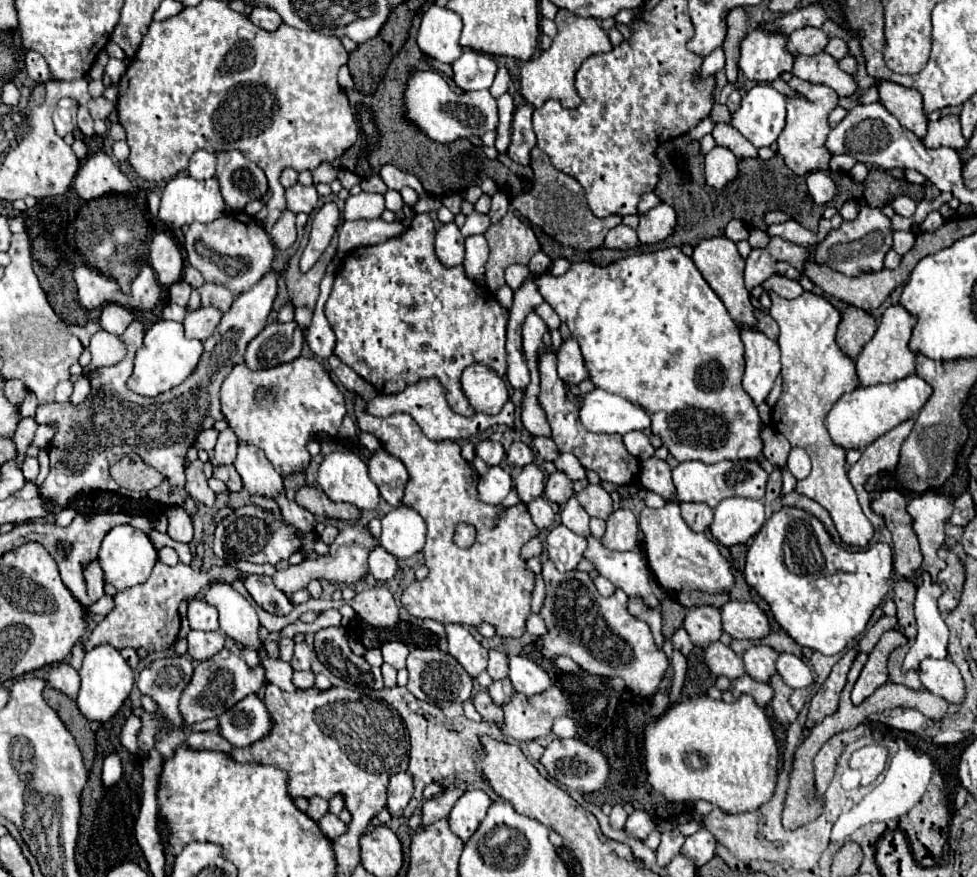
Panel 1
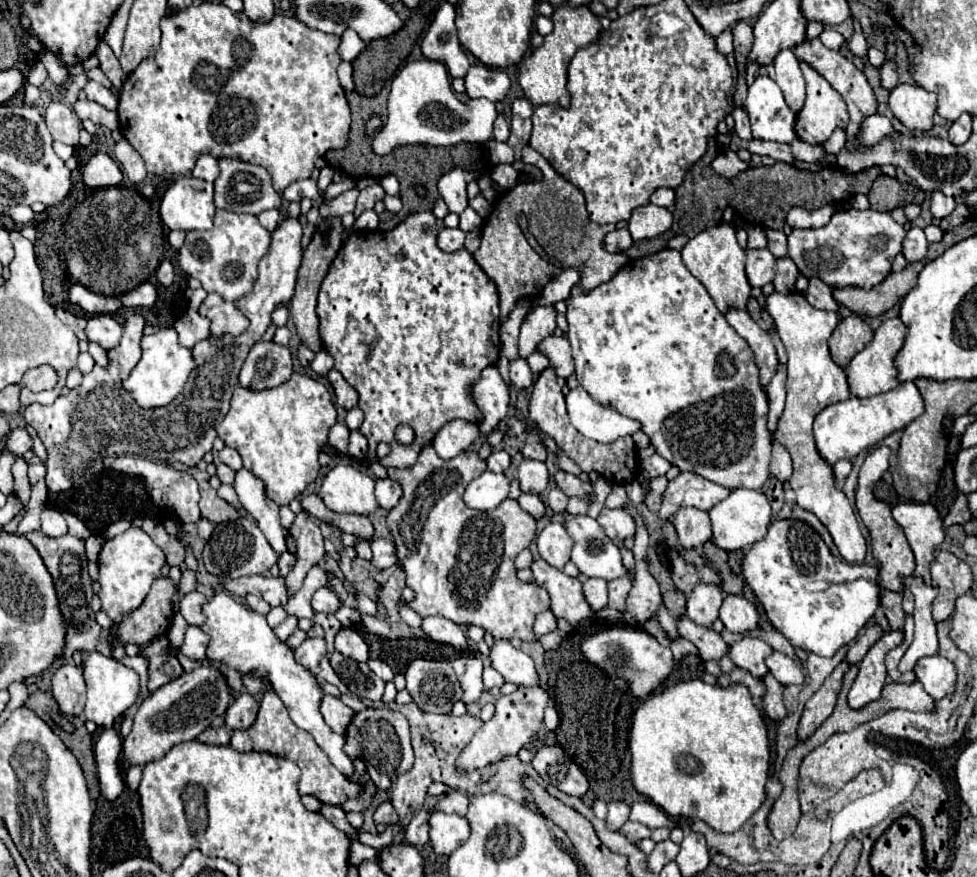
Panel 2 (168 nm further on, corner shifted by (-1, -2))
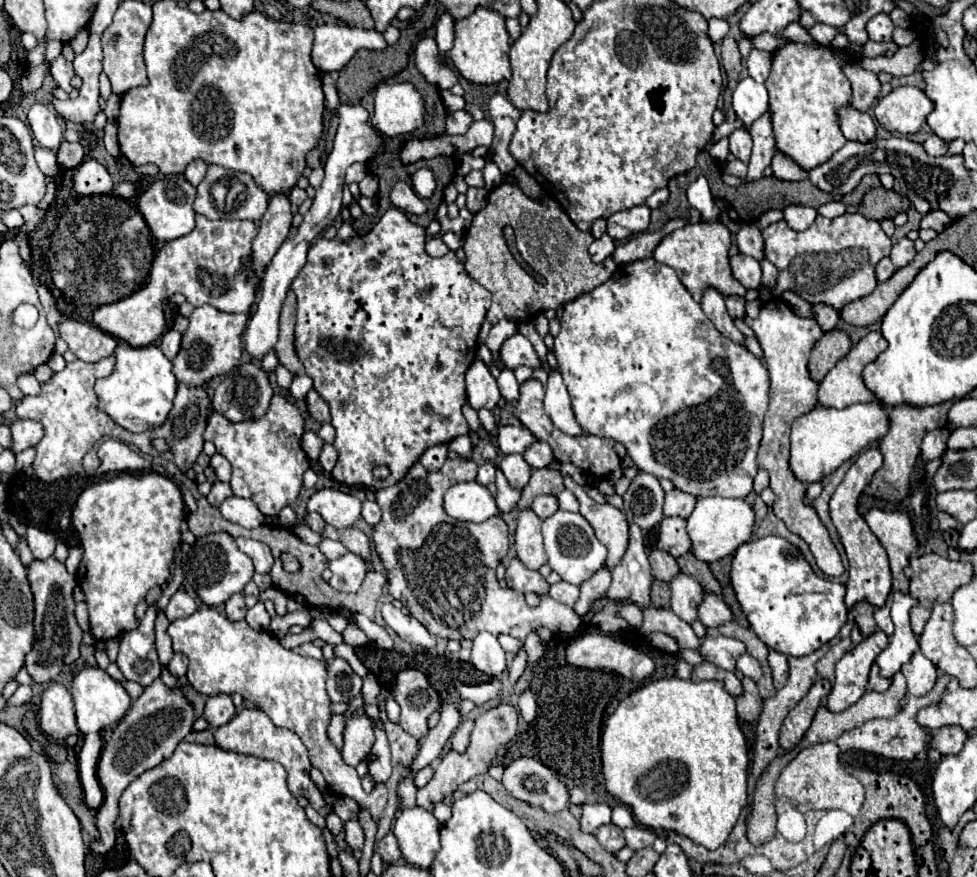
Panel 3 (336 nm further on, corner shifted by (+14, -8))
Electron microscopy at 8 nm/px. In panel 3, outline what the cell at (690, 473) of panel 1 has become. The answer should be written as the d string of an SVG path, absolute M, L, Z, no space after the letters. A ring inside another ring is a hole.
M674 489L666 493L666 503L664 503L664 515L666 517L690 517L692 509L696 505L696 497L690 493L684 493L680 489Z

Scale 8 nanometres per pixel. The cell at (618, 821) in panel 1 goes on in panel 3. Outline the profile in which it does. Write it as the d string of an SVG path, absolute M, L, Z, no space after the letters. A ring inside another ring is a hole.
M594 803L594 805L582 805L582 817L580 817L580 829L584 833L594 833L600 825L610 823L610 807L606 803Z

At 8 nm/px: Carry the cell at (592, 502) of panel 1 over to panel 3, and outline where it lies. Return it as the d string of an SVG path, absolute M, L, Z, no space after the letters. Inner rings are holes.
M532 469L530 481L528 485L522 489L522 497L518 501L518 507L524 509L528 505L532 505L534 497L550 493L550 495L558 495L564 489L564 481L562 475L554 469Z

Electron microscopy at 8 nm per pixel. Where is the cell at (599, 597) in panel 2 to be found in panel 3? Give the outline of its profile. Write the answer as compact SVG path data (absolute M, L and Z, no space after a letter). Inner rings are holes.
M560 581L560 583L556 583L556 585L550 585L548 593L550 593L550 597L556 599L558 603L564 603L564 605L572 607L572 605L578 601L580 589L578 589L578 585L572 585L572 583Z

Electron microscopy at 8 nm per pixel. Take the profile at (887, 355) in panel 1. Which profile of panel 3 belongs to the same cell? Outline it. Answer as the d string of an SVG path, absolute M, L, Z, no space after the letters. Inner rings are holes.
M870 331L866 337L862 337L860 343L854 345L850 349L850 353L844 359L840 359L828 371L828 375L822 379L822 383L818 387L818 405L842 409L842 407L848 407L848 405L854 405L854 403L870 403L874 399L874 395L872 395L872 391L866 389L866 385L862 381L862 369L868 363L872 363L884 349L886 349L886 341L884 341L880 331Z

